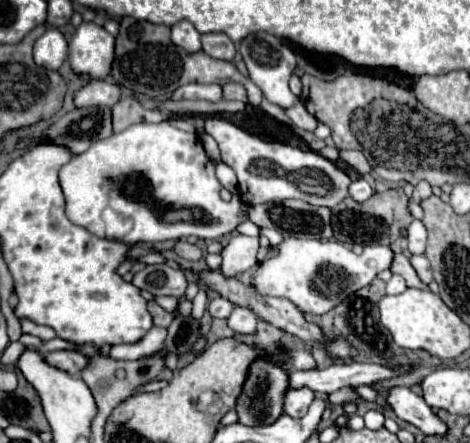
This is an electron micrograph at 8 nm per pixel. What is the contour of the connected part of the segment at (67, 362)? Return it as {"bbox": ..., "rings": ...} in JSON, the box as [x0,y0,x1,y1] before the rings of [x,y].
{"bbox":[44,351,88,377],"rings":[[[54,351],[54,353],[48,353],[44,359],[48,365],[54,365],[56,369],[66,371],[72,377],[76,377],[88,365],[88,359],[82,353],[74,353],[74,351]]]}

